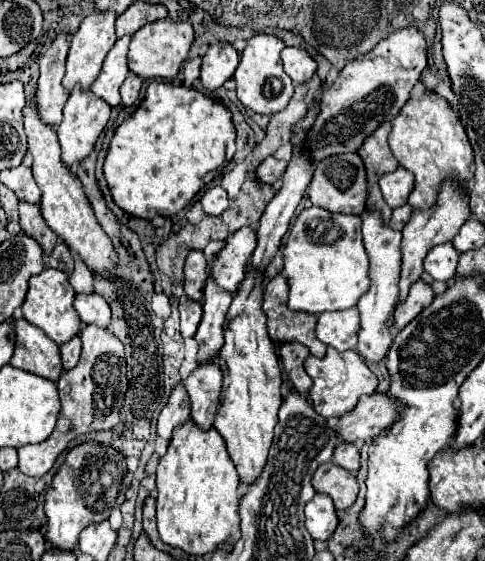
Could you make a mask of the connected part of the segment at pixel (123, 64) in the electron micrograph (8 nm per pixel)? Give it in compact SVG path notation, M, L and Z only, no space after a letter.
M122 36L116 40L114 48L108 52L108 56L104 60L104 66L102 66L98 80L90 88L96 96L106 100L110 106L120 104L120 84L130 74L128 58L126 58L130 40L132 40L132 36Z

